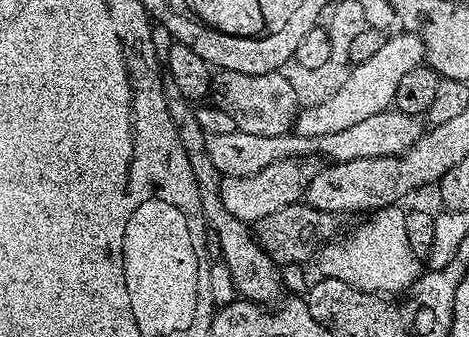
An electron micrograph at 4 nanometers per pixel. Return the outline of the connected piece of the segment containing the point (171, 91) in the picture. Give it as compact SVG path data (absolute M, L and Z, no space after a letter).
M168 71L162 74L161 82L166 96L167 111L170 112L171 121L175 123L175 129L180 137L180 145L183 147L183 151L187 152L188 163L191 165L191 171L194 172L195 181L199 187L199 198L202 200L205 224L219 243L220 260L231 271L234 290L244 300L256 301L258 305L269 307L280 302L282 300L281 293L283 294L282 270L279 268L278 262L269 257L267 251L261 249L250 226L246 222L235 219L235 215L231 215L231 211L227 211L223 207L221 176L206 153L207 134L197 121L194 104L186 99L183 91L176 86L175 79L171 78Z

